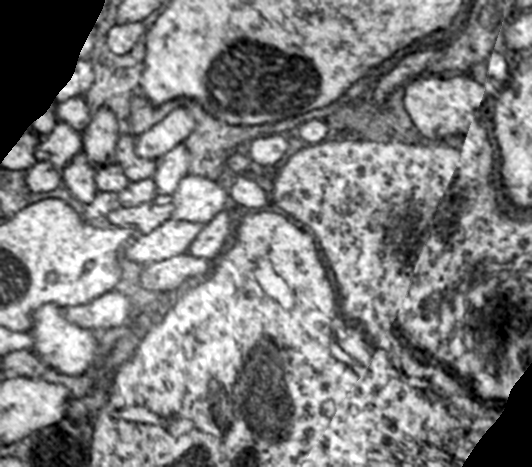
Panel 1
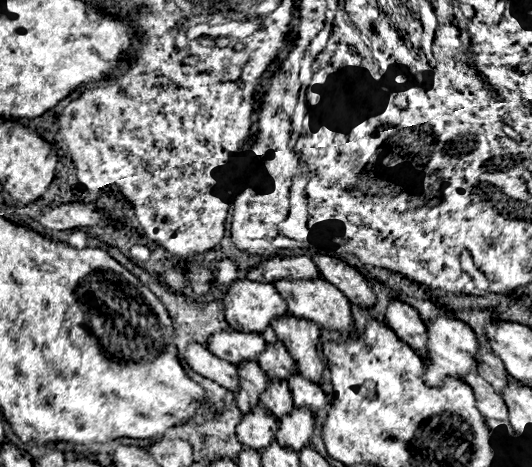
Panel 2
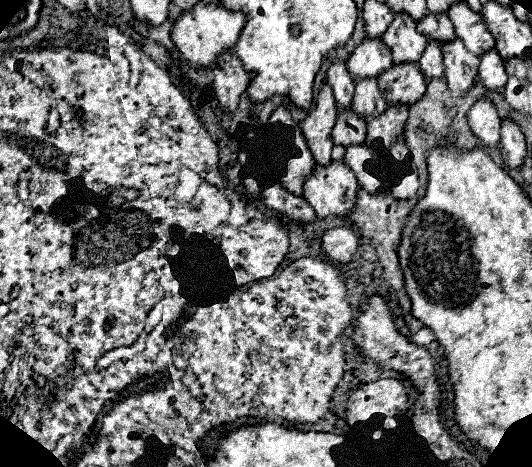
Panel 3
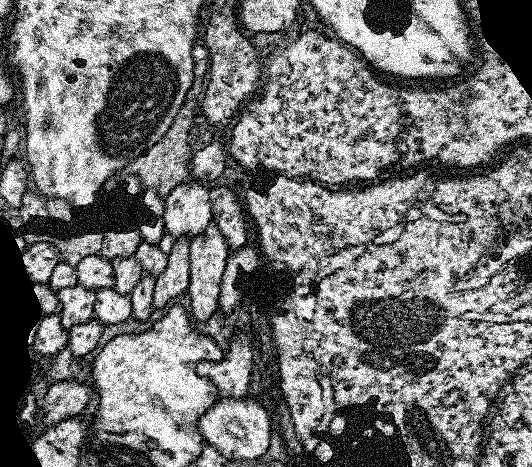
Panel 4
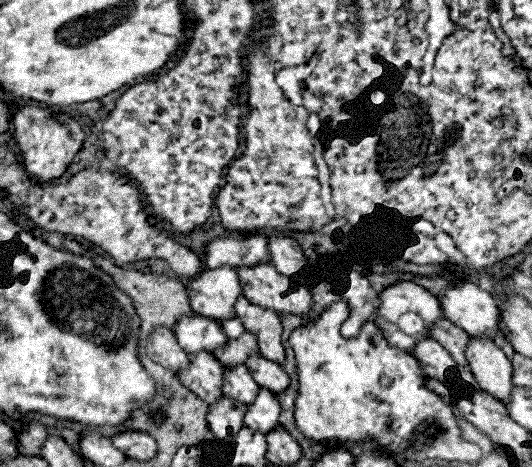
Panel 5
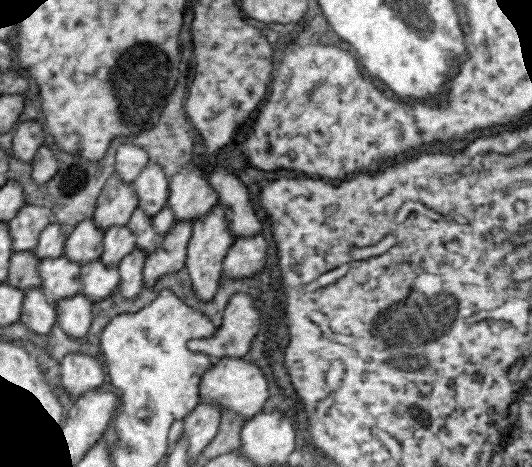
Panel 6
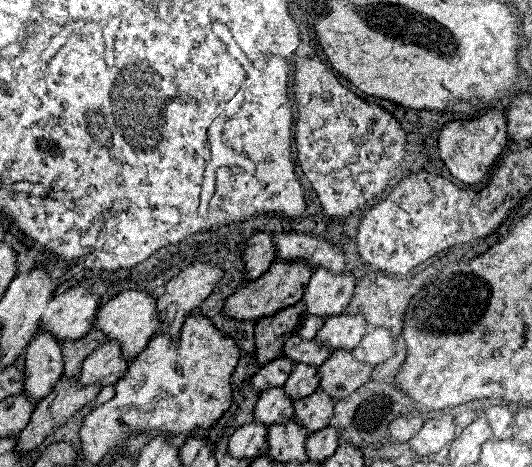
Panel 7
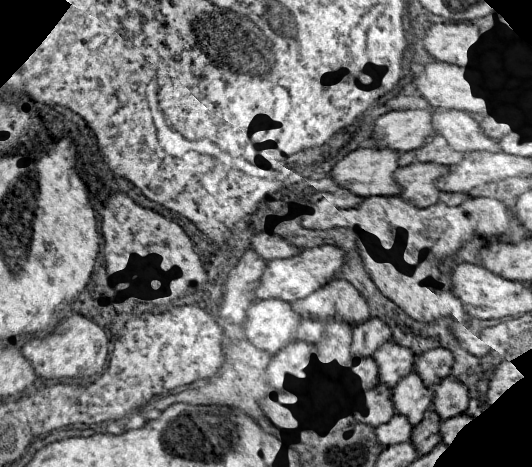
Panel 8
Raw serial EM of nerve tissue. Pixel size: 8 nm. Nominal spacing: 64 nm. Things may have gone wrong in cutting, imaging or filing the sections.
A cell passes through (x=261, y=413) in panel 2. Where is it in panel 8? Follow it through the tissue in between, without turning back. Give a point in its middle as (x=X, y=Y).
(x=376, y=407)

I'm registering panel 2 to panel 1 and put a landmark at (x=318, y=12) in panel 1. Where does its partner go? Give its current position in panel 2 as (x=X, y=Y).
(x=31, y=317)

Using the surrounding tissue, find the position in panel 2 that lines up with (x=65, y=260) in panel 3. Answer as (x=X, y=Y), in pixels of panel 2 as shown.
(x=407, y=110)

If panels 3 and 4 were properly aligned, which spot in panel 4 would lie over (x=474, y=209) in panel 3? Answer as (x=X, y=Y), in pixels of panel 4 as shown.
(x=76, y=150)

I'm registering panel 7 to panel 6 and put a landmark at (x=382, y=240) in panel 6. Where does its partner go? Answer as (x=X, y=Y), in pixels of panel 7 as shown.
(x=217, y=126)

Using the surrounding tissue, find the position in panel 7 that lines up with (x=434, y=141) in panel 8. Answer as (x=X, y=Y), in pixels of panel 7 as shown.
(x=73, y=339)

